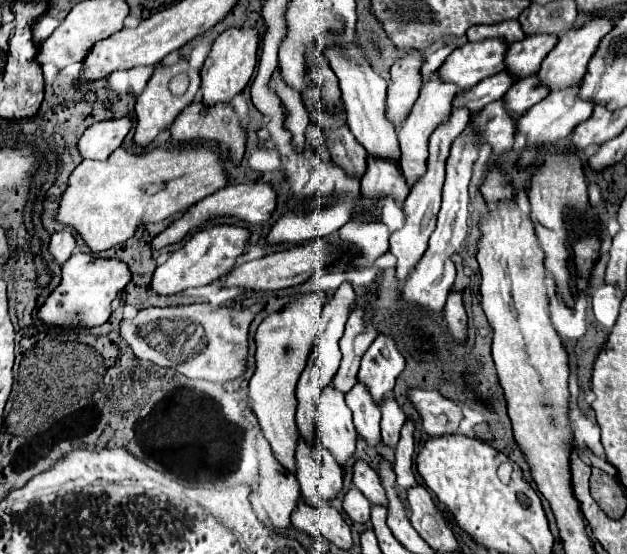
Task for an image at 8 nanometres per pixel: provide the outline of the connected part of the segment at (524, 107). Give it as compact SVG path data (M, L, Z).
M529 76L525 80L515 82L501 100L503 100L503 106L507 108L507 112L519 116L519 114L527 112L531 106L535 106L539 100L543 100L545 96L547 96L547 88L539 84L537 76Z

